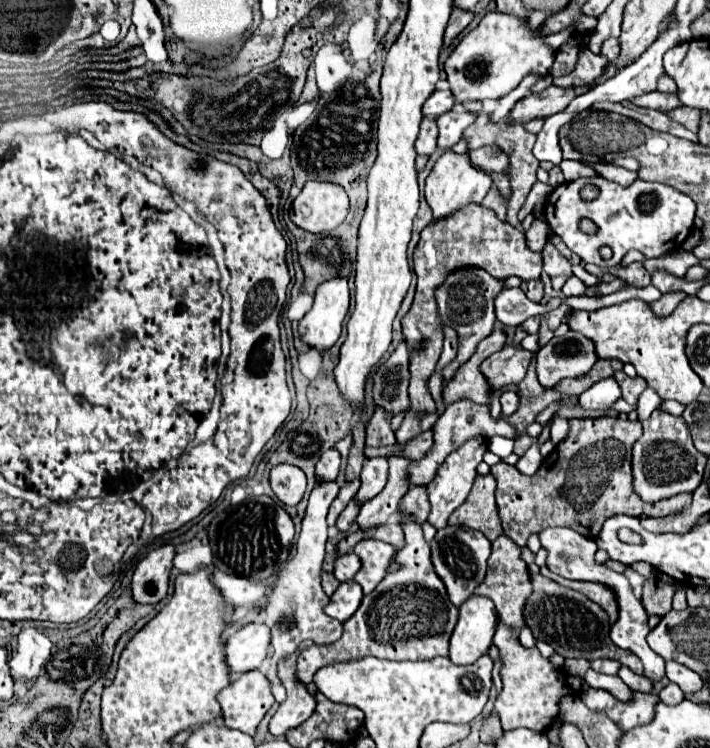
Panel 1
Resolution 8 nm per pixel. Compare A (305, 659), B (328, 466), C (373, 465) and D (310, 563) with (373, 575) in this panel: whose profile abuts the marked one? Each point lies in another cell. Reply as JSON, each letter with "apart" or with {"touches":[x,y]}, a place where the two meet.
{"A":{"touches":[376,585]},"B":"apart","C":"apart","D":"apart"}

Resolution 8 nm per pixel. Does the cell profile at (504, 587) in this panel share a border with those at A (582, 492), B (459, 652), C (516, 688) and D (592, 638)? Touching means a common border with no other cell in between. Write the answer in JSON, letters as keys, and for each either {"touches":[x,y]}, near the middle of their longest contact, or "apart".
{"A":{"touches":[512,540]},"B":{"touches":[490,600]},"C":{"touches":[509,624]},"D":{"touches":[526,600]}}

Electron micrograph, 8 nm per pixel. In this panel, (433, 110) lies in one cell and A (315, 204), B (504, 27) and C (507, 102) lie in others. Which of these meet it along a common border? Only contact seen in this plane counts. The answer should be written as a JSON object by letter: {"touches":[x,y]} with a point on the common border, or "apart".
{"A":"apart","B":{"touches":[454,98]},"C":"apart"}

